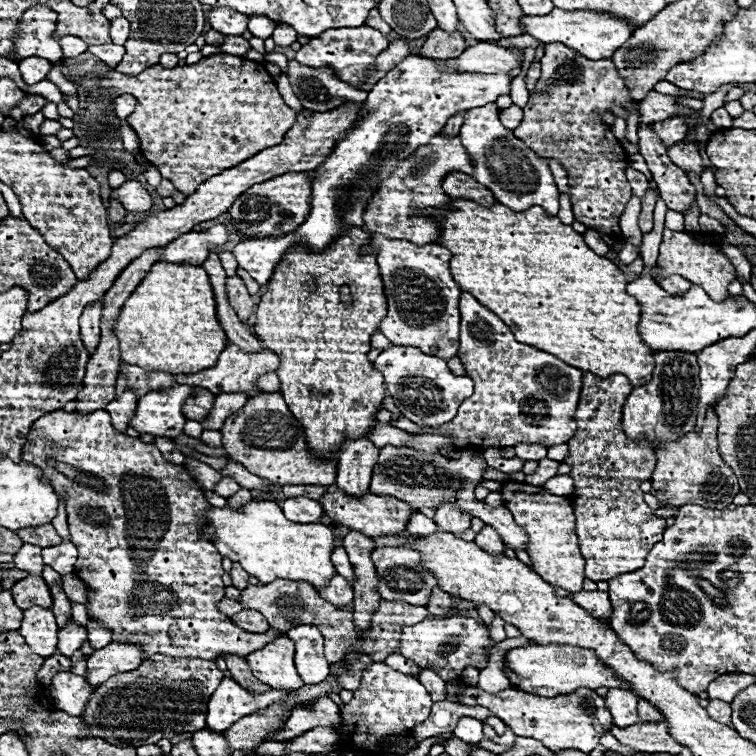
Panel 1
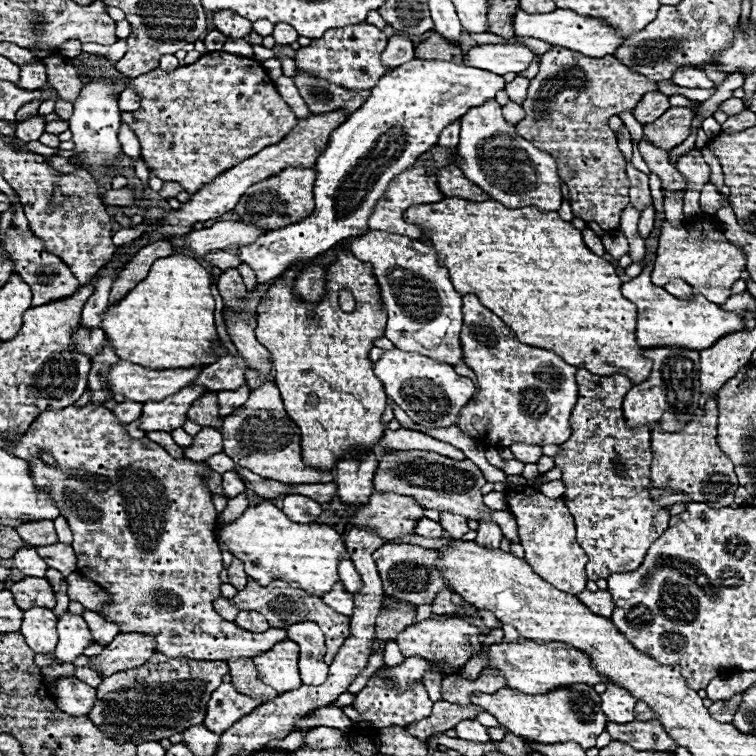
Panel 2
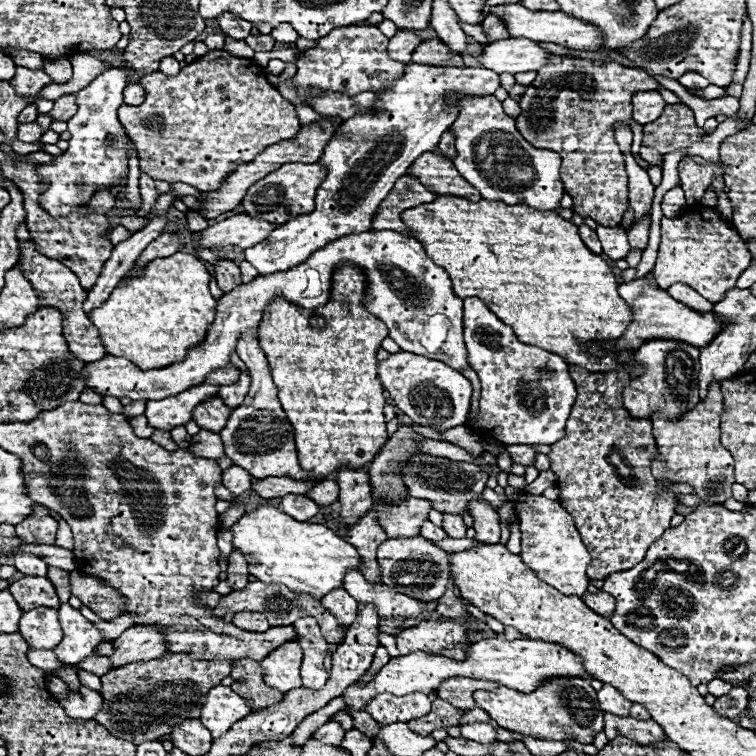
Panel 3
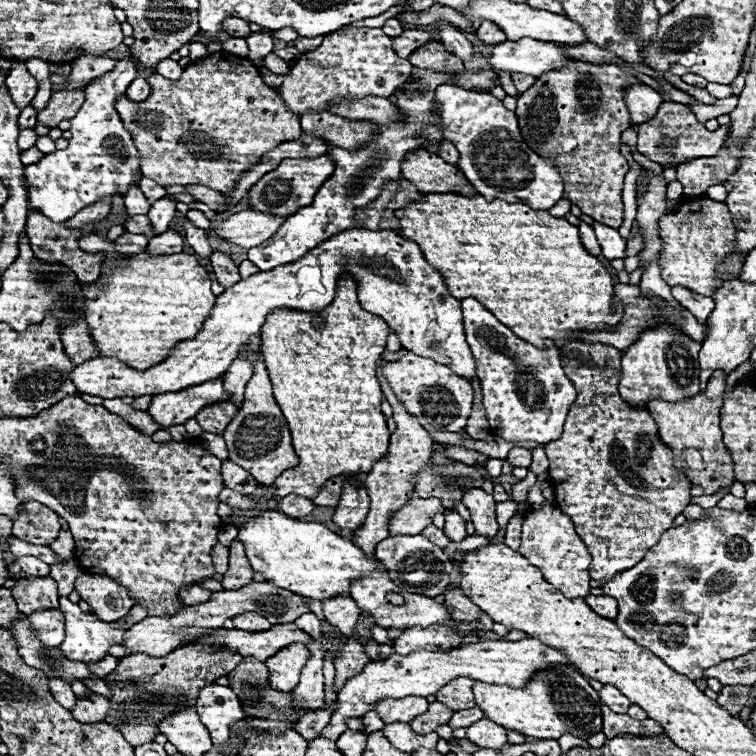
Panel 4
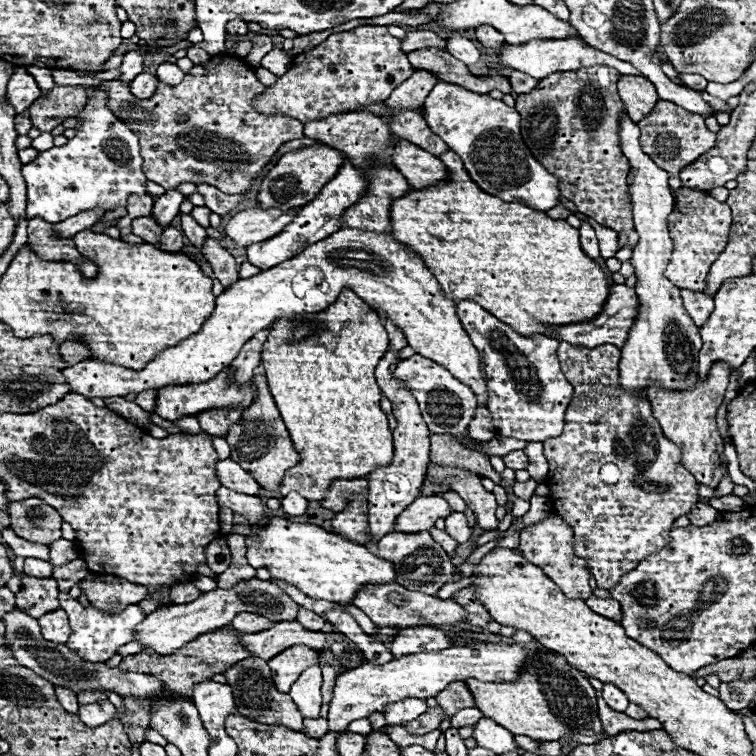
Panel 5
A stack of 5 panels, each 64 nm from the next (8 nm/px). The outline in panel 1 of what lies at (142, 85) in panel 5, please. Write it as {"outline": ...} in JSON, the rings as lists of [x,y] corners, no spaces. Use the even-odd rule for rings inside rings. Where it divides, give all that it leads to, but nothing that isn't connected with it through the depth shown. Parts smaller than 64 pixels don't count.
{"outline":[[[122,94],[122,96],[114,98],[112,108],[114,108],[114,114],[116,114],[120,120],[126,120],[126,118],[134,112],[136,100],[134,100],[134,96],[130,96],[130,94]]]}

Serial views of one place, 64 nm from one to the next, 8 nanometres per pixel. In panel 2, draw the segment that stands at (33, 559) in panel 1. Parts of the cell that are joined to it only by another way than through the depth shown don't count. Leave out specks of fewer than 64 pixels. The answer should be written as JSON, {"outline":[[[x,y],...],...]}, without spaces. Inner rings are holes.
{"outline":[[[26,544],[24,548],[20,548],[16,554],[14,554],[14,562],[16,562],[16,568],[20,572],[24,572],[26,576],[36,576],[36,578],[42,578],[42,572],[46,572],[46,562],[38,556],[36,548]]]}

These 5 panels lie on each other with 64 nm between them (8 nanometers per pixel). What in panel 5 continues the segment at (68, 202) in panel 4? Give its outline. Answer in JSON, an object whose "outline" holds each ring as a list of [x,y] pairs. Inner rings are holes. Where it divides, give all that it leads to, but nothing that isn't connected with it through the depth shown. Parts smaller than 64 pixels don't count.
{"outline":[[[136,48],[136,50],[124,54],[122,66],[120,66],[120,76],[118,76],[118,80],[122,84],[130,84],[134,80],[134,76],[138,76],[142,72],[144,54],[146,54],[146,50],[142,50],[142,48]],[[94,88],[94,94],[78,114],[80,122],[76,124],[76,136],[64,146],[54,146],[52,150],[40,152],[34,162],[22,166],[28,186],[28,218],[40,216],[50,224],[58,224],[96,206],[104,210],[126,206],[126,198],[130,194],[146,194],[146,176],[142,172],[144,164],[138,136],[114,116],[106,102],[108,94],[100,88]]]}

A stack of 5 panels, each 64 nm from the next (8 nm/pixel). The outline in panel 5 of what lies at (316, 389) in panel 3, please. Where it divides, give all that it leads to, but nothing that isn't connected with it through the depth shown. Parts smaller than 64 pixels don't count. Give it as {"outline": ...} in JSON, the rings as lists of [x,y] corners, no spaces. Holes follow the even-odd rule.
{"outline":[[[348,288],[340,292],[330,308],[318,314],[302,316],[280,316],[268,326],[268,340],[262,348],[262,366],[266,368],[266,378],[270,392],[280,408],[284,424],[292,436],[294,448],[302,460],[284,474],[280,496],[296,490],[306,500],[322,500],[334,478],[360,478],[370,474],[378,466],[386,466],[392,460],[392,432],[388,428],[388,418],[380,410],[382,390],[376,384],[374,368],[378,360],[388,350],[388,334],[384,330],[382,318],[362,304],[362,300]],[[302,320],[320,322],[320,332],[314,332],[302,340],[294,340],[292,332],[302,324]]]}

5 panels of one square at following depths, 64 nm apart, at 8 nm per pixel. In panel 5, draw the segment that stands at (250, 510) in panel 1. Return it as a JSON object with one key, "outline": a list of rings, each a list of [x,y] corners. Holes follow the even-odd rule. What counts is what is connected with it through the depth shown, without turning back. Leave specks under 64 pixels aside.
{"outline":[[[270,516],[260,532],[246,534],[246,546],[246,558],[252,568],[266,568],[272,578],[296,586],[302,594],[314,600],[350,602],[358,588],[368,582],[394,580],[394,566],[390,562],[374,556],[366,546],[346,540],[316,524],[300,524],[280,516]]]}

